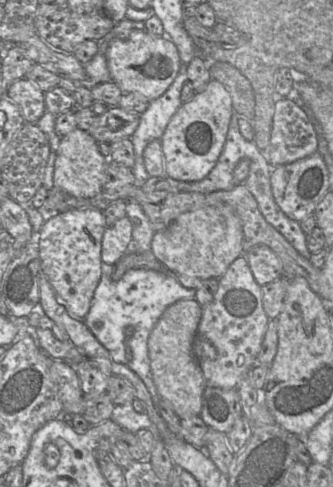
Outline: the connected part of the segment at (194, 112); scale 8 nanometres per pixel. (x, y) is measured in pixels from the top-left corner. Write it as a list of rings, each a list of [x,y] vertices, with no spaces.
[[[214,79],[203,90],[195,92],[190,101],[182,103],[160,139],[166,175],[183,182],[204,179],[214,168],[222,152],[233,113],[230,93]]]

